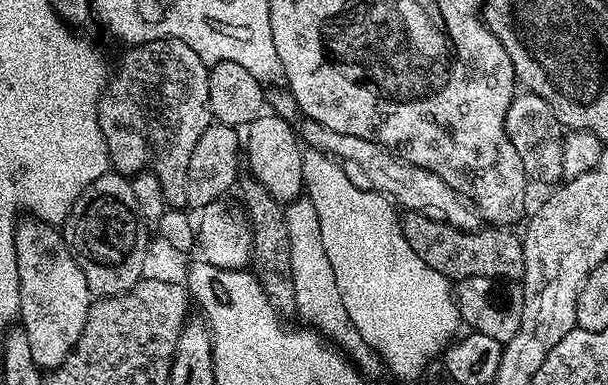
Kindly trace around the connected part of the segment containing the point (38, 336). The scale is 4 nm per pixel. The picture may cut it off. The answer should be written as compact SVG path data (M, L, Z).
M36 216L22 217L17 223L17 267L21 284L19 314L22 319L25 317L23 329L32 344L37 364L42 368L58 366L73 351L87 324L91 305L86 267L71 249L67 238L65 243L64 236L57 230L60 229L56 225L42 222Z

